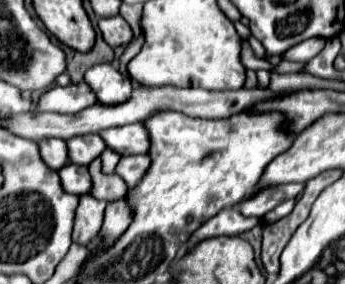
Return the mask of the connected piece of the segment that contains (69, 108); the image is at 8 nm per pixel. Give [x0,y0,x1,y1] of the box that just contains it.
[34,84,96,114]

